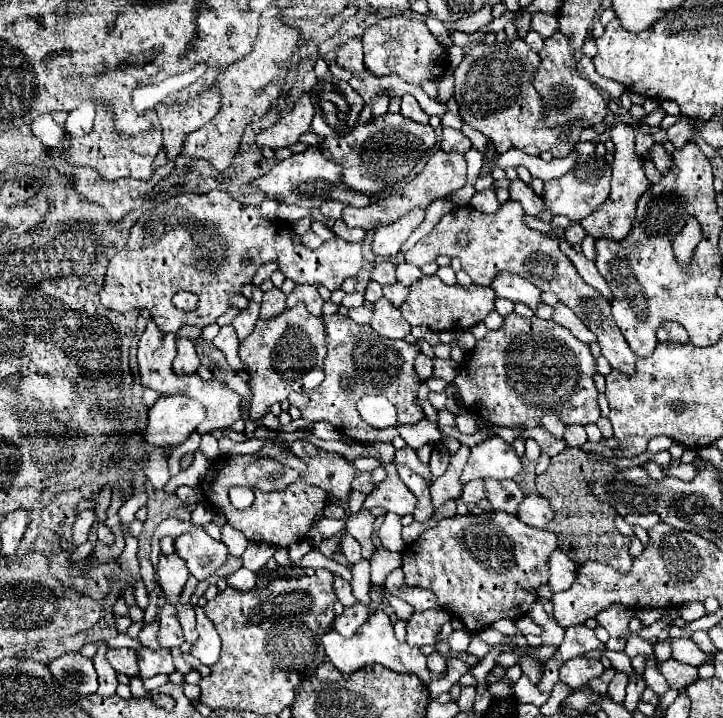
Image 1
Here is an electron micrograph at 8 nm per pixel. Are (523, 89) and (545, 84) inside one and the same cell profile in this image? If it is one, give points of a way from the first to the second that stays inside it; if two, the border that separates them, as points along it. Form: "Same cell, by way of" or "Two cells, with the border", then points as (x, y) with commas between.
Two cells, with the border (539, 54), (540, 65), (533, 77), (533, 85), (543, 98), (543, 103), (547, 110), (546, 122), (550, 124)

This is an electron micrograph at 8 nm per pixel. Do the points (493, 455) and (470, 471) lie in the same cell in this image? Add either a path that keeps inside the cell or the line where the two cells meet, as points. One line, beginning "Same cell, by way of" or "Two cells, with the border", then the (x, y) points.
Same cell, by way of (495, 458)

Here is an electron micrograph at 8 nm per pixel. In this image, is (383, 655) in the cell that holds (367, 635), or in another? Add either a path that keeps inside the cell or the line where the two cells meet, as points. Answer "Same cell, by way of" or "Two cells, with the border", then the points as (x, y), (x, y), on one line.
Same cell, by way of (373, 644)

